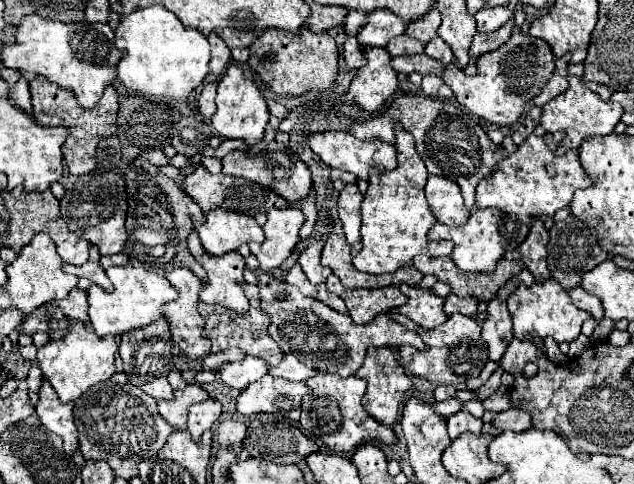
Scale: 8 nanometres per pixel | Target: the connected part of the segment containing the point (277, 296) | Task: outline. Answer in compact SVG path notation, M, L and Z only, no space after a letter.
M257 273L259 291L261 291L261 307L271 317L269 335L277 341L277 345L295 355L305 367L317 369L319 373L351 377L363 365L367 349L373 347L401 347L411 345L419 351L425 351L425 343L419 335L407 331L403 325L393 321L387 313L377 315L375 321L357 325L349 315L341 315L331 311L327 305L317 303L315 299L303 295L297 287L291 287L285 281L279 281L267 273Z

